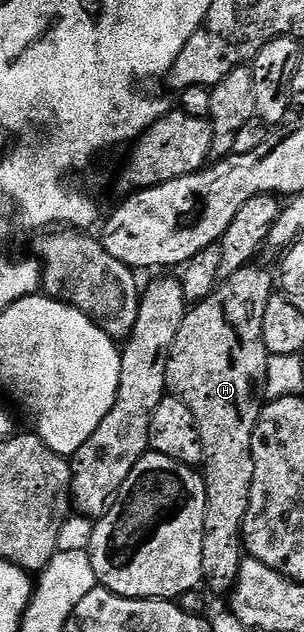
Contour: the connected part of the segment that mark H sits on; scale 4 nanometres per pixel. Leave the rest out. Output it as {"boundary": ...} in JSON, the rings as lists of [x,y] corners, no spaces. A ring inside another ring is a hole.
{"boundary":[[[259,266],[241,268],[236,270],[236,274],[225,277],[214,289],[213,294],[204,298],[200,303],[193,305],[187,311],[184,322],[176,334],[176,342],[172,342],[172,354],[168,358],[168,370],[166,371],[166,387],[169,395],[180,398],[188,410],[192,410],[192,418],[196,418],[200,438],[204,446],[204,479],[206,481],[206,529],[204,530],[204,562],[202,563],[202,578],[205,587],[210,587],[214,592],[223,592],[229,594],[234,591],[234,583],[238,580],[240,566],[244,559],[244,545],[242,543],[242,527],[244,518],[248,514],[248,502],[250,501],[250,487],[254,477],[254,459],[252,458],[252,434],[256,430],[256,422],[260,418],[264,407],[263,388],[266,383],[266,362],[268,353],[264,346],[264,309],[268,307],[271,296],[276,292],[276,280],[269,276],[264,269]]]}

